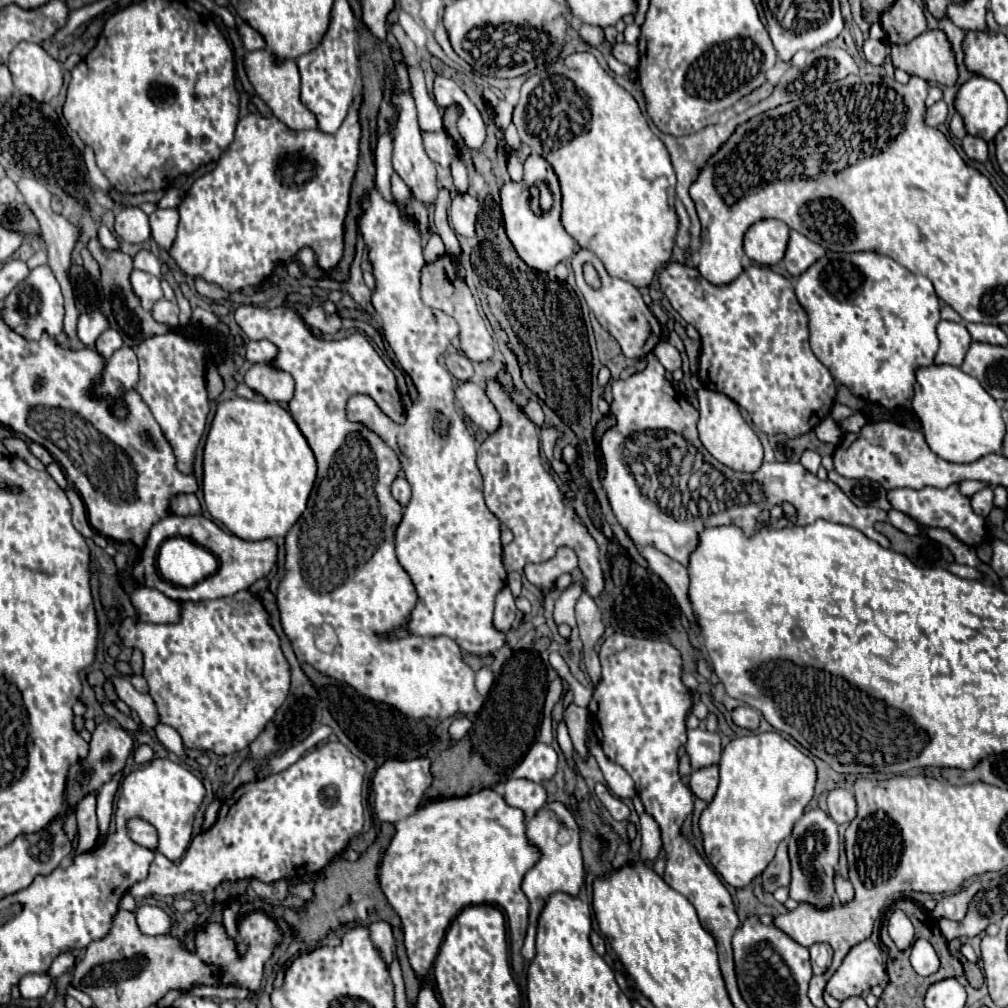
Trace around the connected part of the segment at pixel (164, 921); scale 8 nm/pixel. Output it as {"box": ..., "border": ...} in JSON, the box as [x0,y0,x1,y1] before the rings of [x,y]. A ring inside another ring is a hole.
{"box":[136,904,172,936],"border":[[[144,904],[136,910],[136,922],[138,922],[138,928],[148,936],[168,934],[172,924],[170,916],[162,908],[150,906],[150,904]]]}

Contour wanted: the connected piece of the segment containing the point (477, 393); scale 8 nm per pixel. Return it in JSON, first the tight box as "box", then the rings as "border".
{"box":[456,382,500,432],"border":[[[462,382],[456,388],[456,398],[462,406],[462,410],[470,416],[470,420],[484,428],[486,432],[496,432],[500,426],[500,416],[496,412],[496,408],[492,406],[492,402],[488,400],[486,392],[482,386],[474,384],[474,382]]]}

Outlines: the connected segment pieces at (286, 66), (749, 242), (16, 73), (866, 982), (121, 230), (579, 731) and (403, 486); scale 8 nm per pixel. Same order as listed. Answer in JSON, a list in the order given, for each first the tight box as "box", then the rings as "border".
[{"box":[244,50,318,130],"border":[[[254,50],[244,56],[244,66],[246,66],[248,80],[254,86],[256,94],[266,102],[266,106],[272,110],[272,114],[280,122],[284,122],[292,130],[308,130],[308,128],[318,126],[312,112],[300,102],[300,74],[298,74],[296,62],[286,60],[284,64],[276,66],[268,50]]]},{"box":[744,218,790,266],"border":[[[776,218],[754,222],[744,236],[744,252],[758,264],[774,266],[784,258],[788,234],[790,228]]]},{"box":[8,42,64,102],"border":[[[20,42],[12,50],[8,68],[18,92],[36,98],[36,102],[50,102],[64,82],[62,66],[34,42]]]},{"box":[826,940,886,1000],"border":[[[872,940],[856,944],[842,960],[840,968],[826,984],[826,992],[844,1000],[848,996],[860,996],[872,986],[878,986],[886,978],[882,952]]]},{"box":[114,208,150,244],"border":[[[126,208],[116,214],[114,234],[128,244],[142,244],[150,238],[148,216],[140,208]]]},{"box":[564,702,590,756],"border":[[[574,702],[568,704],[564,710],[564,722],[568,728],[568,734],[572,738],[572,744],[580,756],[588,756],[586,748],[586,728],[590,728],[590,712],[588,708],[580,708]]]},{"box":[392,478,410,506],"border":[[[396,478],[392,484],[392,496],[400,502],[400,506],[406,506],[410,502],[410,484],[406,482],[406,478]]]}]

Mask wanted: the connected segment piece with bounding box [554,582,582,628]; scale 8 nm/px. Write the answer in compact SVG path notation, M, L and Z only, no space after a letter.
M574 582L568 590L562 592L562 596L556 600L556 608L554 608L554 622L562 624L566 622L568 626L576 626L574 620L574 604L578 600L578 596L582 594L582 582Z

